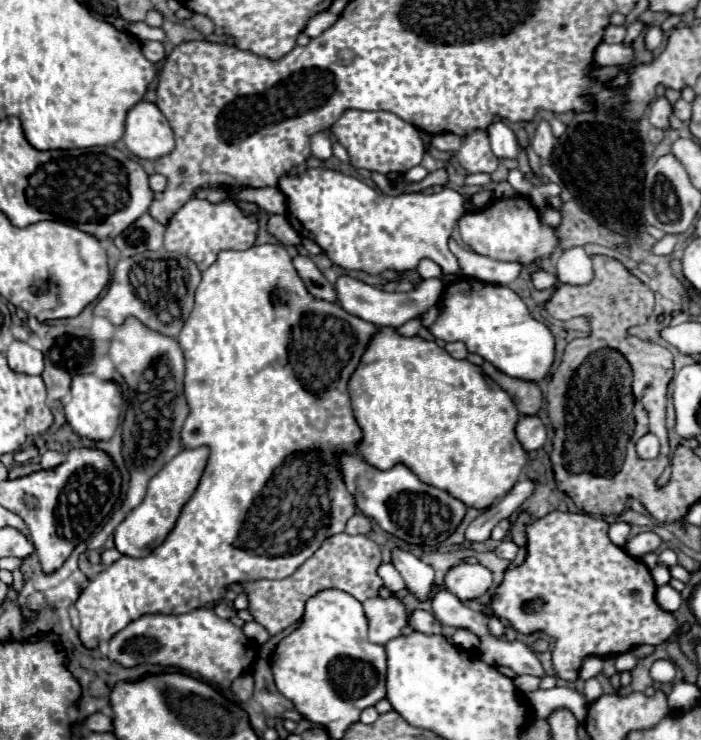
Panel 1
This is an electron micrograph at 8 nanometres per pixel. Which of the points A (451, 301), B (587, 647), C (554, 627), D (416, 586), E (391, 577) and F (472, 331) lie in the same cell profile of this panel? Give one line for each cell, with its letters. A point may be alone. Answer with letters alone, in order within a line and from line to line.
A F
B C
D
E

